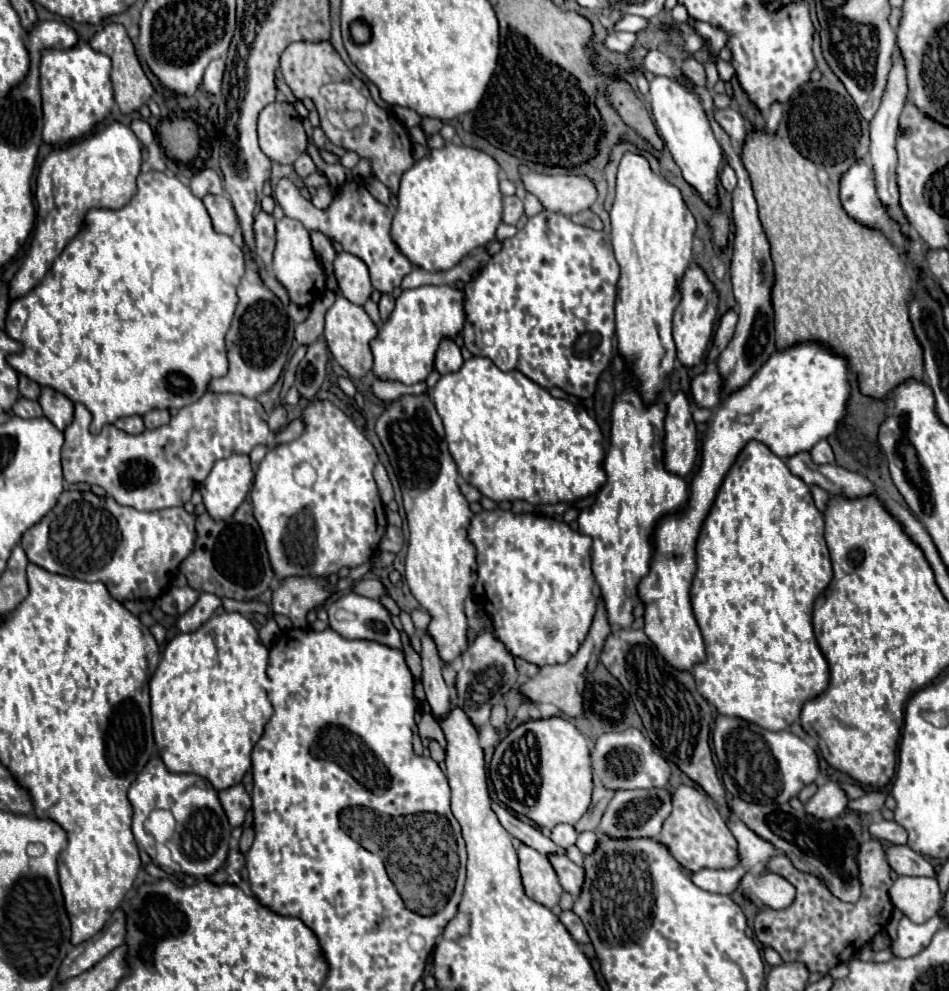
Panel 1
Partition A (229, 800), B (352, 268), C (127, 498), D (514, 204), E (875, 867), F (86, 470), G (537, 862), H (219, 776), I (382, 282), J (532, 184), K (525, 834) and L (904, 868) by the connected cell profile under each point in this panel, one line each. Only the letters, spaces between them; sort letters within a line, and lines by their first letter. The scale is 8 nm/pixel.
A
B
C F
D
E
G
H
I
J
K
L

